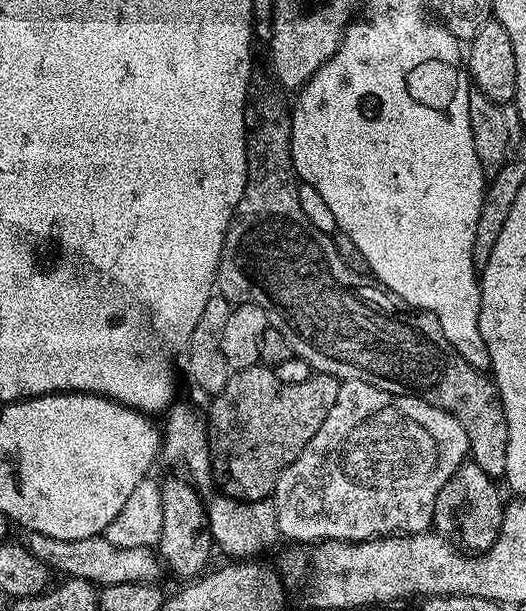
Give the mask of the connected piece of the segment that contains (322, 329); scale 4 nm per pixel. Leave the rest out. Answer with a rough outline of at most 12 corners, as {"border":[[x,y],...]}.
{"border":[[281,92],[246,108],[216,287],[313,372],[416,395],[499,480],[495,382],[310,225]]}

